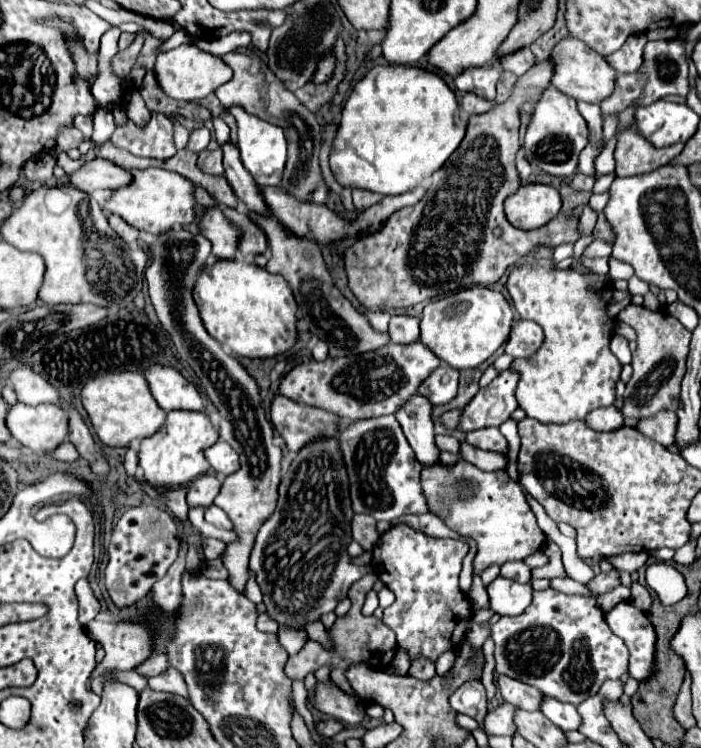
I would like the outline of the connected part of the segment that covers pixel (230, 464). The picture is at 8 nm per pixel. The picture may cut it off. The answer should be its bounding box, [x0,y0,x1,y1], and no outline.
[206,442,240,476]

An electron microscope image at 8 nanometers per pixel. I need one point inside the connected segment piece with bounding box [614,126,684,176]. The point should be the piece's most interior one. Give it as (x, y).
(633, 155)

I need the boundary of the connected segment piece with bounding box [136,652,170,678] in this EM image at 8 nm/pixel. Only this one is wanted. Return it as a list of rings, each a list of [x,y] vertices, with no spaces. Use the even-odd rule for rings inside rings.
[[[160,652],[160,654],[156,654],[156,656],[148,658],[148,660],[144,662],[144,664],[140,664],[140,666],[136,668],[136,672],[144,674],[146,678],[150,678],[150,676],[156,676],[156,674],[162,674],[166,666],[170,666],[170,662],[166,660],[166,652]]]

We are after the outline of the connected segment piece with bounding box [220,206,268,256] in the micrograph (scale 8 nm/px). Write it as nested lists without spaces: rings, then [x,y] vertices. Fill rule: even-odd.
[[[220,206],[220,210],[224,212],[226,218],[230,218],[244,232],[244,238],[240,240],[240,252],[256,256],[256,254],[264,254],[268,250],[266,234],[262,232],[262,228],[246,212],[234,210],[234,208],[228,208],[228,206]]]

